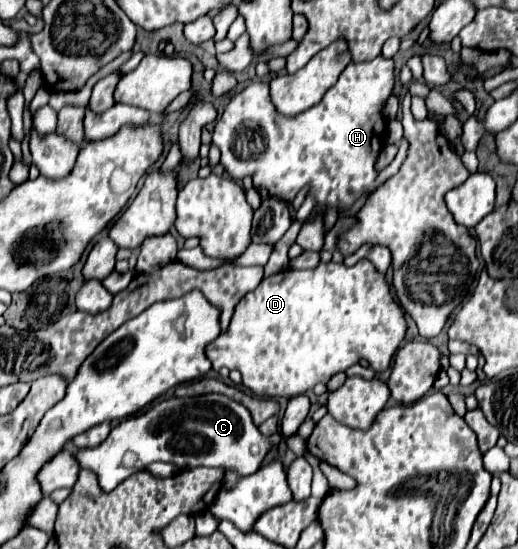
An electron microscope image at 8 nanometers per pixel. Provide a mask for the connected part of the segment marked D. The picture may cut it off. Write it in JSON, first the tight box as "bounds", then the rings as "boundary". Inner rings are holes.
{"bounds":[208,258,406,398],"boundary":[[[368,258],[354,266],[346,266],[344,262],[320,262],[312,270],[286,270],[264,278],[256,290],[240,300],[226,334],[220,334],[216,342],[208,346],[208,358],[214,370],[222,366],[238,370],[242,384],[258,396],[292,398],[312,390],[318,382],[326,384],[336,372],[344,372],[360,358],[366,358],[376,372],[386,370],[398,346],[404,342],[406,330],[404,310],[394,302],[386,274],[378,272]]]}

